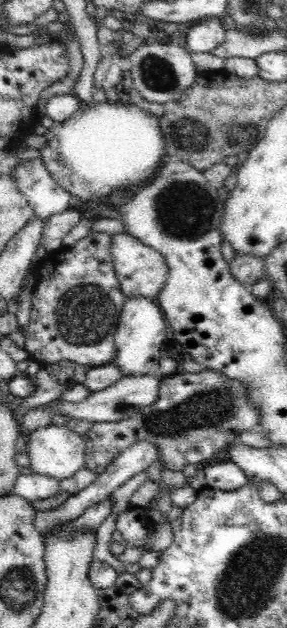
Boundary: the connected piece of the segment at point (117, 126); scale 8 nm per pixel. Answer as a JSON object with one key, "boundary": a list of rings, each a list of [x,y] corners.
{"boundary":[[[80,100],[76,112],[50,127],[46,135],[46,144],[40,148],[40,161],[56,184],[60,185],[71,197],[78,197],[82,203],[104,201],[116,190],[128,190],[132,186],[149,183],[155,172],[164,164],[165,135],[160,128],[160,115],[156,116],[142,110],[136,104],[112,102],[85,102]]]}

